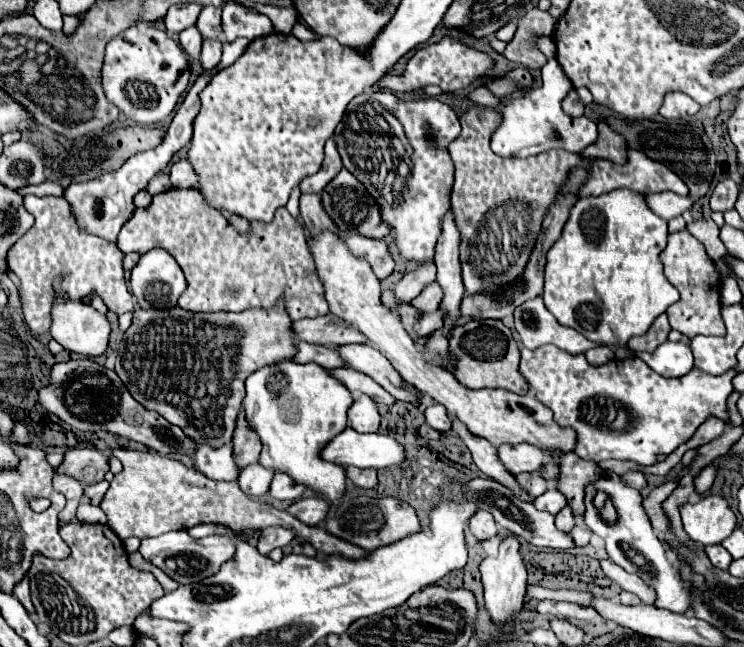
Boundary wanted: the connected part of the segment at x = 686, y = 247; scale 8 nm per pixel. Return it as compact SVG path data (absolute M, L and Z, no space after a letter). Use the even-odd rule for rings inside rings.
M681 230L681 232L669 234L669 242L659 258L665 268L667 280L681 294L681 298L667 308L671 328L683 332L687 338L693 338L697 334L725 336L725 324L719 314L721 278L717 276L717 272L713 268L713 260L705 252L705 246L695 236L691 236L687 230Z

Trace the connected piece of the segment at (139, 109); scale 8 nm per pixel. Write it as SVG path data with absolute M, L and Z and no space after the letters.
M133 26L107 44L101 84L109 102L137 124L157 124L165 120L189 82L189 56L165 30L153 26Z

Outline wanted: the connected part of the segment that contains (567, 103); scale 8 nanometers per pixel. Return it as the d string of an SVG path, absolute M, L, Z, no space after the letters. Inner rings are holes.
M571 90L571 92L567 94L567 98L563 100L563 112L569 114L569 116L583 116L583 110L585 110L585 106L581 104L577 92Z

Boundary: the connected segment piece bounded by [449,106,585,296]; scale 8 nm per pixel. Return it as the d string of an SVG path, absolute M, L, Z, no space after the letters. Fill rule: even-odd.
M471 108L461 116L461 134L449 144L455 162L451 212L461 234L463 284L469 296L499 292L521 278L549 206L569 182L569 172L585 162L581 154L565 150L549 150L533 158L497 156L491 150L491 134L501 120L499 110Z

